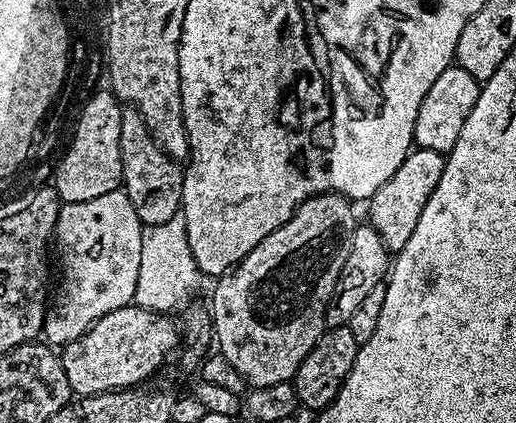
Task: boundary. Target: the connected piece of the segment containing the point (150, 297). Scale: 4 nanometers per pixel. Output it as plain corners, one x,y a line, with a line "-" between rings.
184,215
173,216
162,224
150,224
142,231
139,250
139,282
135,282
133,303
143,310
172,313
194,299
201,288
203,277
191,254

